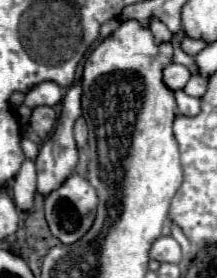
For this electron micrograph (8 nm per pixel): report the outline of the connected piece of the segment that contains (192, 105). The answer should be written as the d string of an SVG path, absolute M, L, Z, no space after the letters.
M176 90L176 102L182 116L196 116L200 112L200 100L188 96L184 90Z

